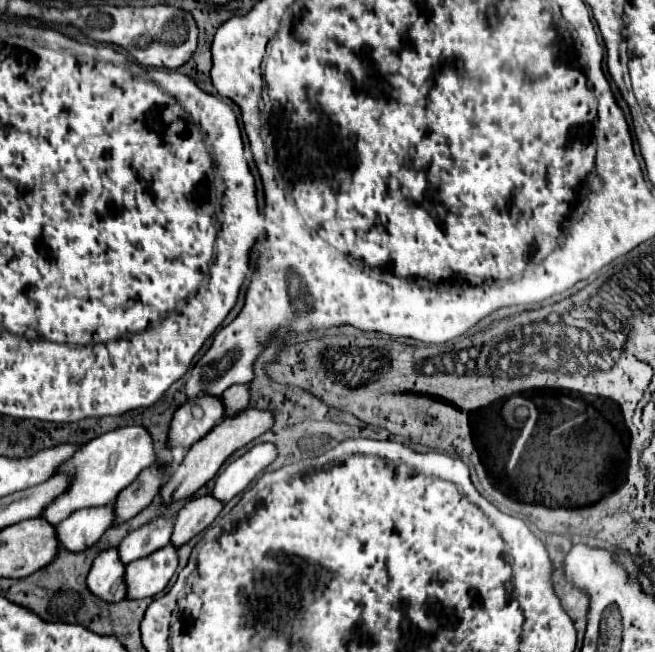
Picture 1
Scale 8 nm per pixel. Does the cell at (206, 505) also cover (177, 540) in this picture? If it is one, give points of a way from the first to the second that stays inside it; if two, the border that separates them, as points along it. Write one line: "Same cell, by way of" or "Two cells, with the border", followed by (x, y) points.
Same cell, by way of (190, 523)

